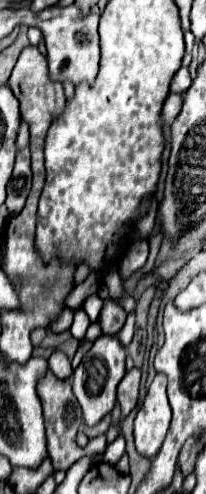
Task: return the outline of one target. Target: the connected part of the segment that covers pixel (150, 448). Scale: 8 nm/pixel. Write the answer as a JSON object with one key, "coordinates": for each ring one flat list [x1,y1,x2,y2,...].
{"coordinates":[[157,374,135,418,135,446,143,456,149,458,159,452,159,444,163,444,163,436,167,434,171,422,171,408,167,402,165,386,167,378,163,374]]}

